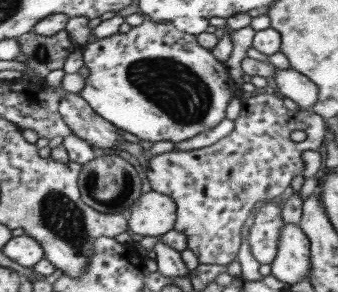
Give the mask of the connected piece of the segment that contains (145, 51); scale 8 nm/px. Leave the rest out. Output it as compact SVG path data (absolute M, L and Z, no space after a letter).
M144 18L140 25L126 33L114 33L81 47L82 62L88 69L78 95L102 119L141 140L178 142L206 131L224 119L230 96L239 90L229 76L225 63L216 61L210 50L196 42L194 34L178 31L171 22L155 22Z

